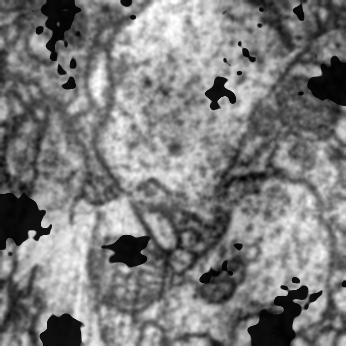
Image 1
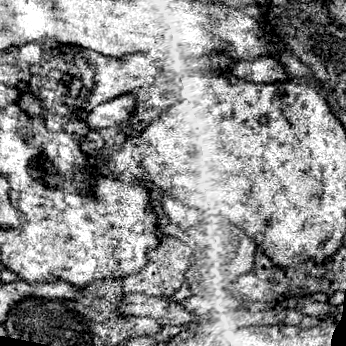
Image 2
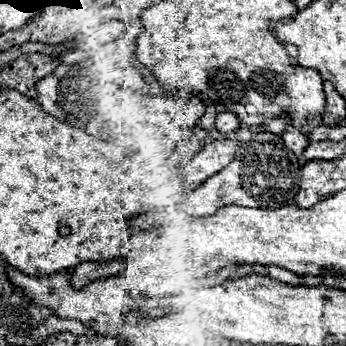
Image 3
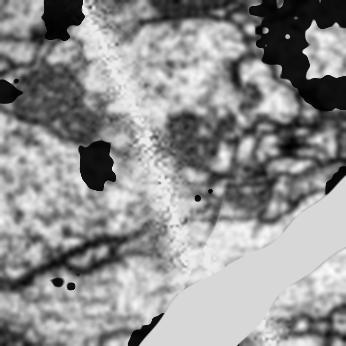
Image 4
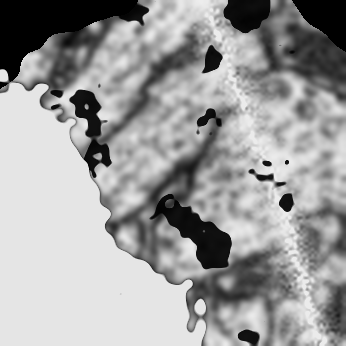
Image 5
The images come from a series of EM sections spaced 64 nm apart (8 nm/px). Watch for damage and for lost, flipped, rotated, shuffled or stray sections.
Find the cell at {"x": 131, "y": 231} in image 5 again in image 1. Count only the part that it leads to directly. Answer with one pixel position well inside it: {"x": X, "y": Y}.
{"x": 159, "y": 227}

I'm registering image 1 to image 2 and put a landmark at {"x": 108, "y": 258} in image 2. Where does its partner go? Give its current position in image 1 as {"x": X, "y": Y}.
{"x": 303, "y": 216}

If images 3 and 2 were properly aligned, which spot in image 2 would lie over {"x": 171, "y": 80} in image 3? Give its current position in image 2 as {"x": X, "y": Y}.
{"x": 134, "y": 198}

